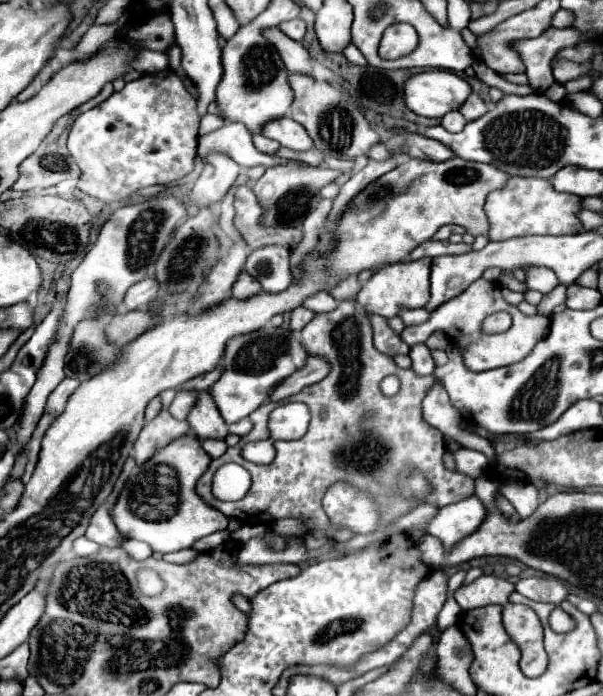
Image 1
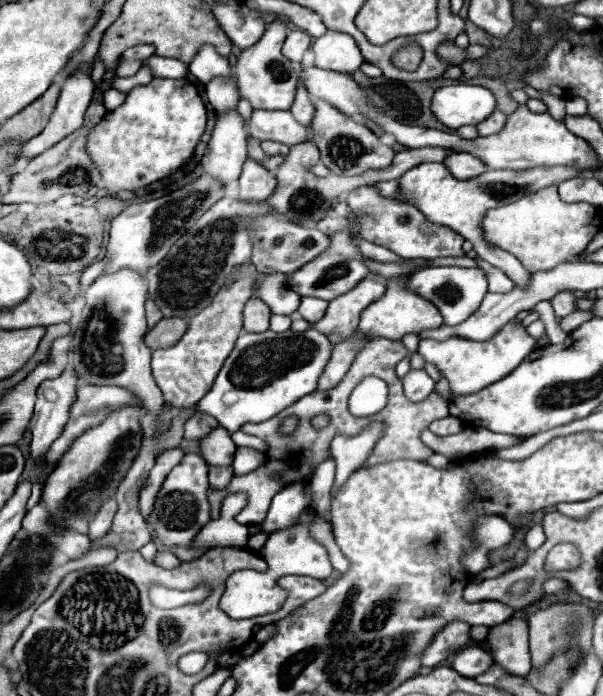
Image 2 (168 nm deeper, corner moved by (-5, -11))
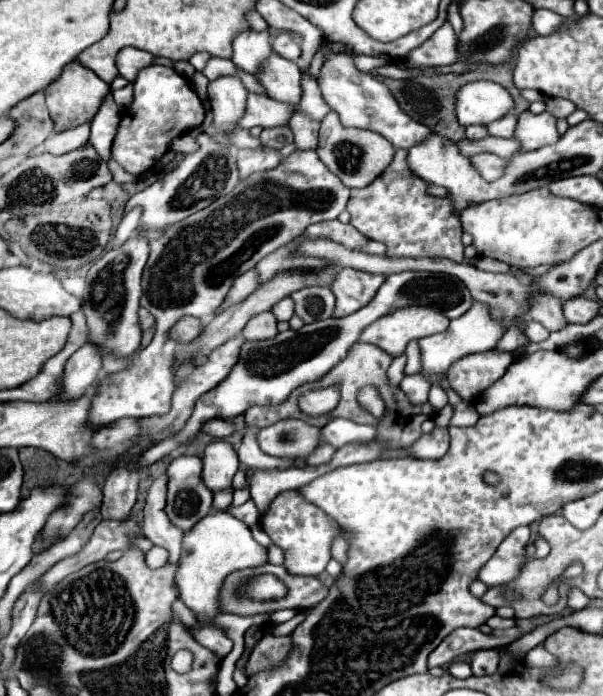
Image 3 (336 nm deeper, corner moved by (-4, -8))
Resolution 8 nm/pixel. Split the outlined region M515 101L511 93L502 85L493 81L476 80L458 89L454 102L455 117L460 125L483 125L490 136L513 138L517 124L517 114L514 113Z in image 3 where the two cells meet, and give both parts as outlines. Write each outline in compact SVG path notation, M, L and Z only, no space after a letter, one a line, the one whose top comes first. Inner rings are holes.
M476 80L458 89L454 102L460 125L488 125L514 111L511 93L493 81Z
M511 111L507 113L506 116L500 117L500 119L485 126L490 136L513 138L516 124L517 114L515 114L514 111Z

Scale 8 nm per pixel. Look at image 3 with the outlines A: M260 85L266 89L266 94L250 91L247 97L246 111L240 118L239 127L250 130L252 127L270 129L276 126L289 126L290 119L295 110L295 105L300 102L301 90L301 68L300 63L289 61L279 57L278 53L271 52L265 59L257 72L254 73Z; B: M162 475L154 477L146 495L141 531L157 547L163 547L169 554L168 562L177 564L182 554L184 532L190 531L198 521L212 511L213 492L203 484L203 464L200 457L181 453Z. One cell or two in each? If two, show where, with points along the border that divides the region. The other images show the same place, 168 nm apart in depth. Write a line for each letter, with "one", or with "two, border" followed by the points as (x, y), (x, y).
A: two, border (264, 94), (279, 101), (294, 106)
B: two, border (165, 469), (167, 483), (164, 512), (167, 518), (183, 532)

